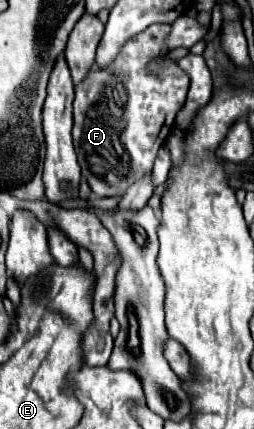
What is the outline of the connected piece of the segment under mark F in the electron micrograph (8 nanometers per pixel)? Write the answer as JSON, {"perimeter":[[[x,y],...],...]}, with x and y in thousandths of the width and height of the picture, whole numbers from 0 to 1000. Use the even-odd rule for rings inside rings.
{"perimeter":[[[594,56],[571,75],[516,89],[461,140],[421,159],[366,159],[366,168],[295,205],[295,238],[287,238],[287,336],[303,350],[311,387],[327,396],[327,415],[350,424],[366,452],[382,462],[421,457],[484,457],[516,429],[587,410],[602,396],[602,378],[618,368],[626,345],[650,336],[657,294],[689,289],[705,252],[728,240],[744,210],[744,177],[689,149],[665,145],[665,163],[642,163],[626,177],[594,177],[571,154],[602,140],[642,131],[642,93],[665,79],[665,56]]]}

